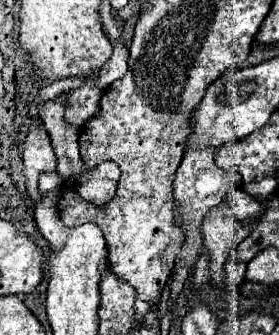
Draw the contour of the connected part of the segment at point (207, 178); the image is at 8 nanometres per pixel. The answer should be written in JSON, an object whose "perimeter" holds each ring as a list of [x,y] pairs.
{"perimeter":[[[216,148],[190,150],[184,154],[184,160],[176,170],[176,180],[174,180],[174,200],[176,200],[176,214],[178,214],[176,222],[184,232],[184,244],[180,248],[180,254],[178,254],[176,266],[174,266],[176,276],[172,276],[172,284],[170,284],[170,304],[180,294],[188,274],[192,272],[192,266],[198,260],[198,252],[202,248],[202,234],[200,234],[202,218],[206,216],[206,212],[210,208],[218,206],[226,198],[226,194],[232,186],[240,184],[240,180],[233,180],[232,175],[218,166],[214,166],[214,152],[216,152]]]}

